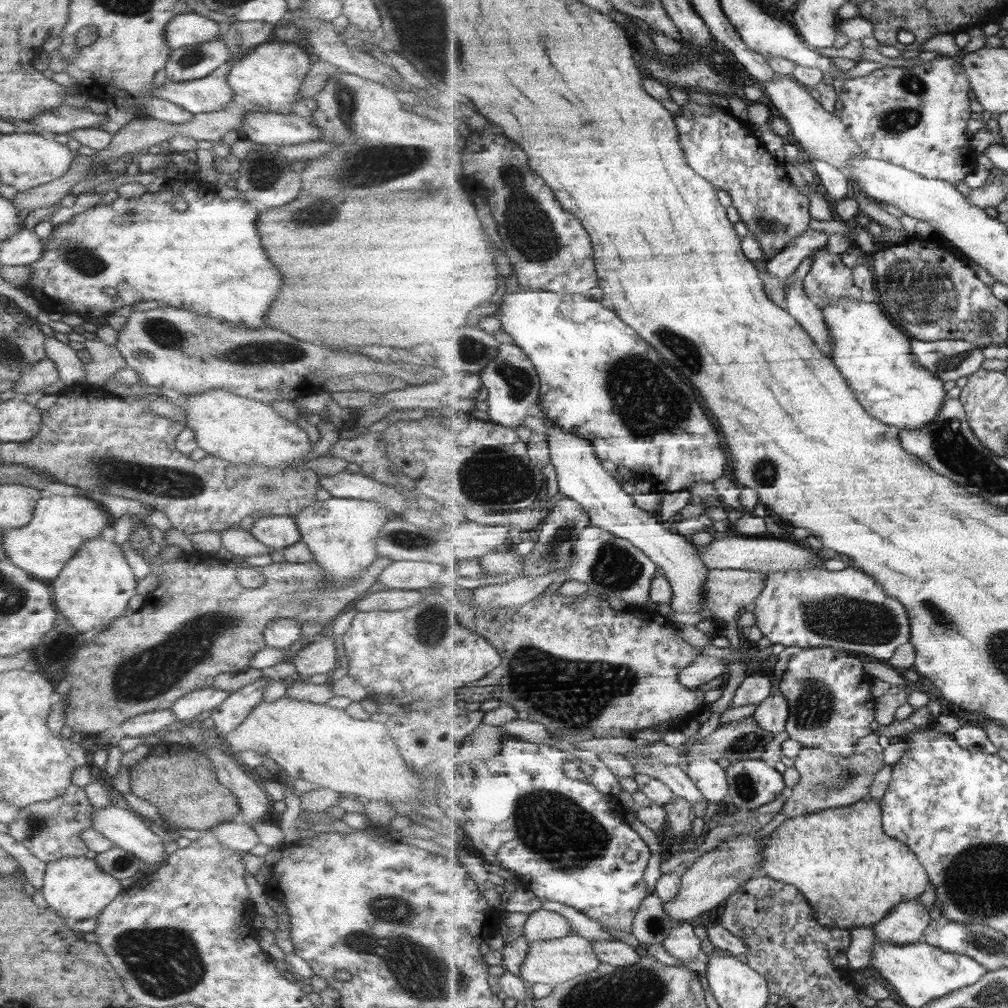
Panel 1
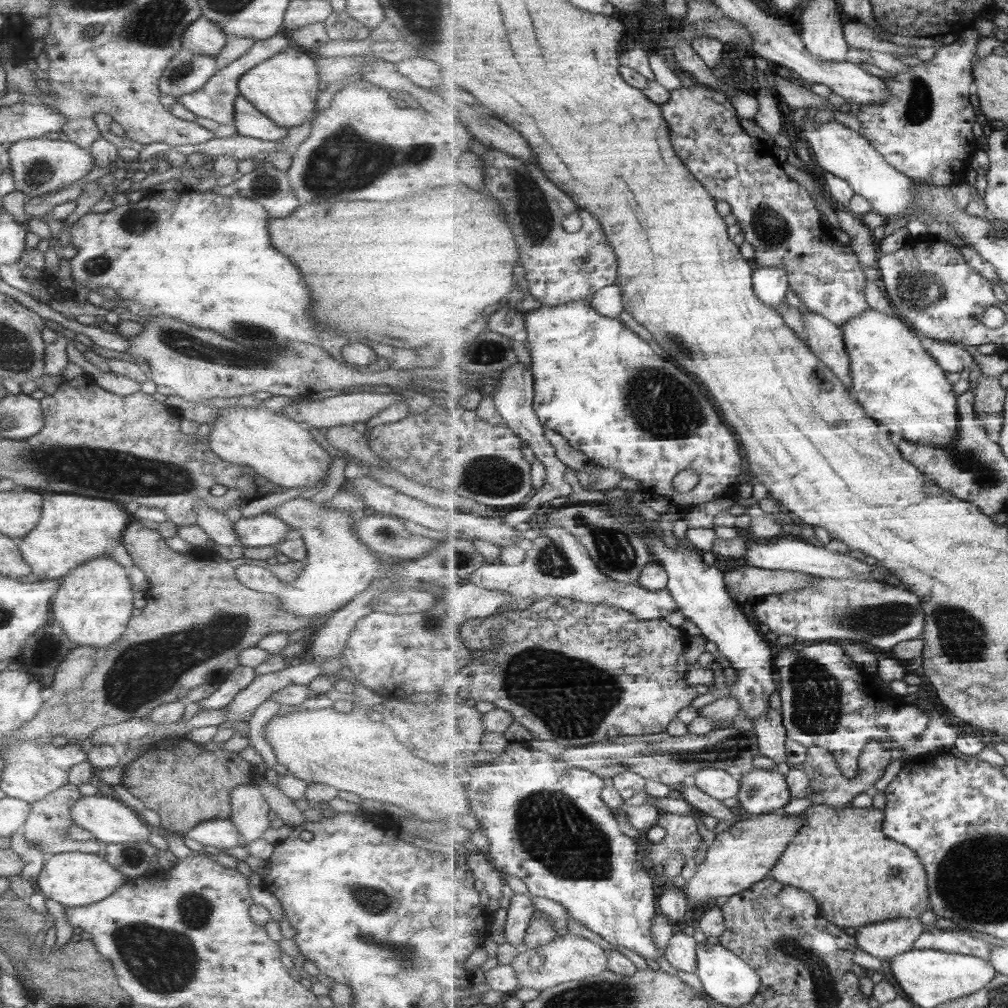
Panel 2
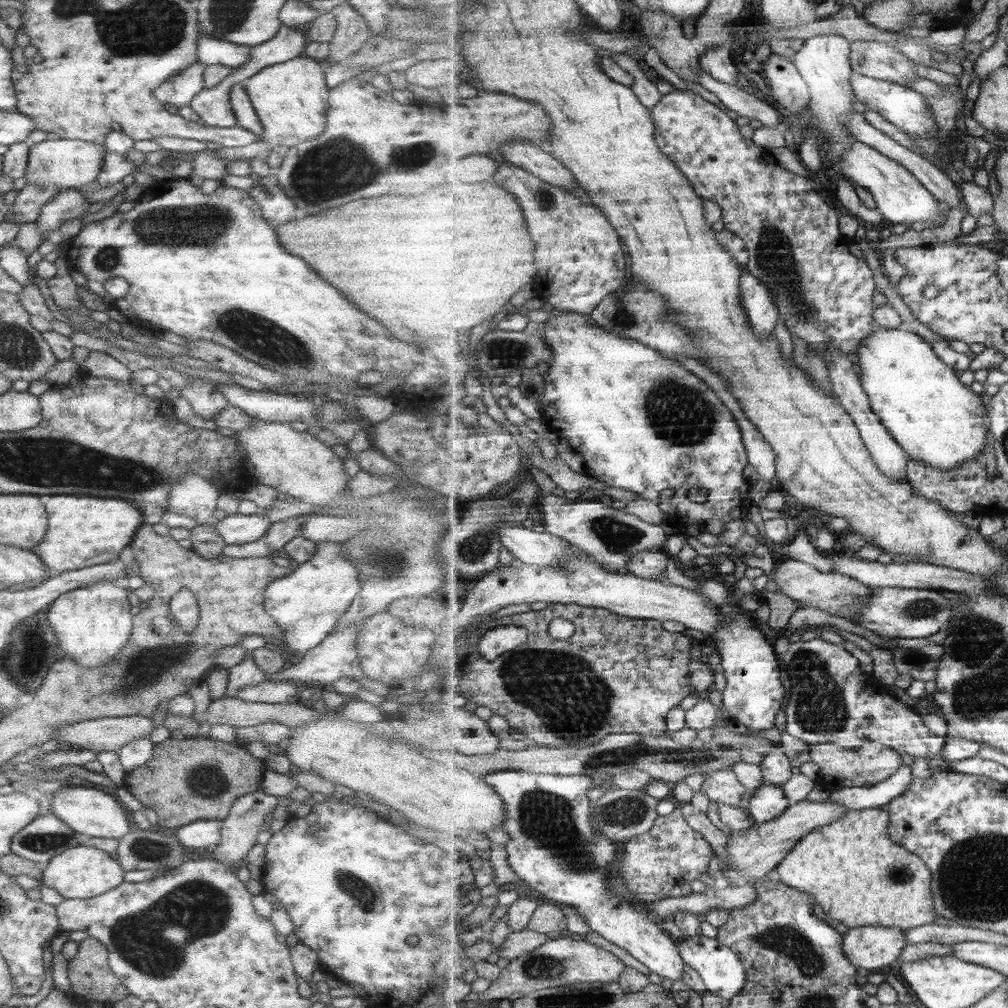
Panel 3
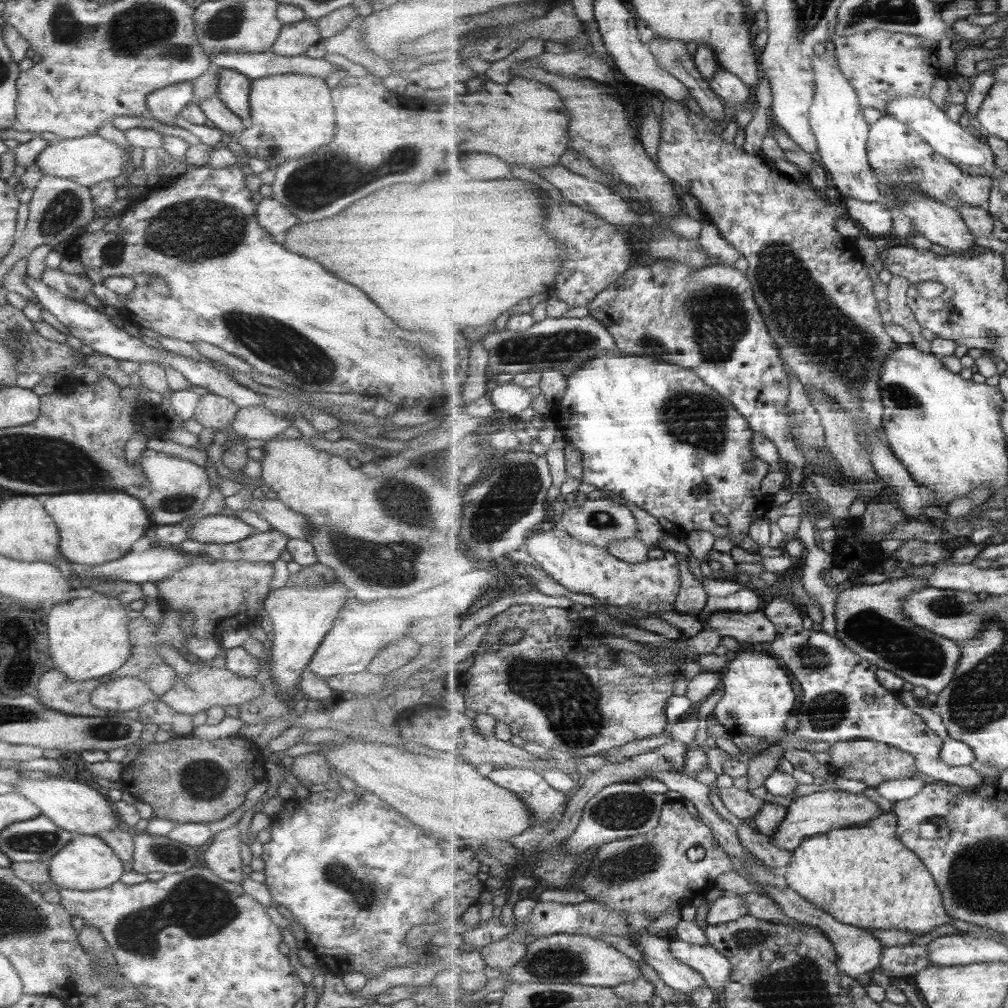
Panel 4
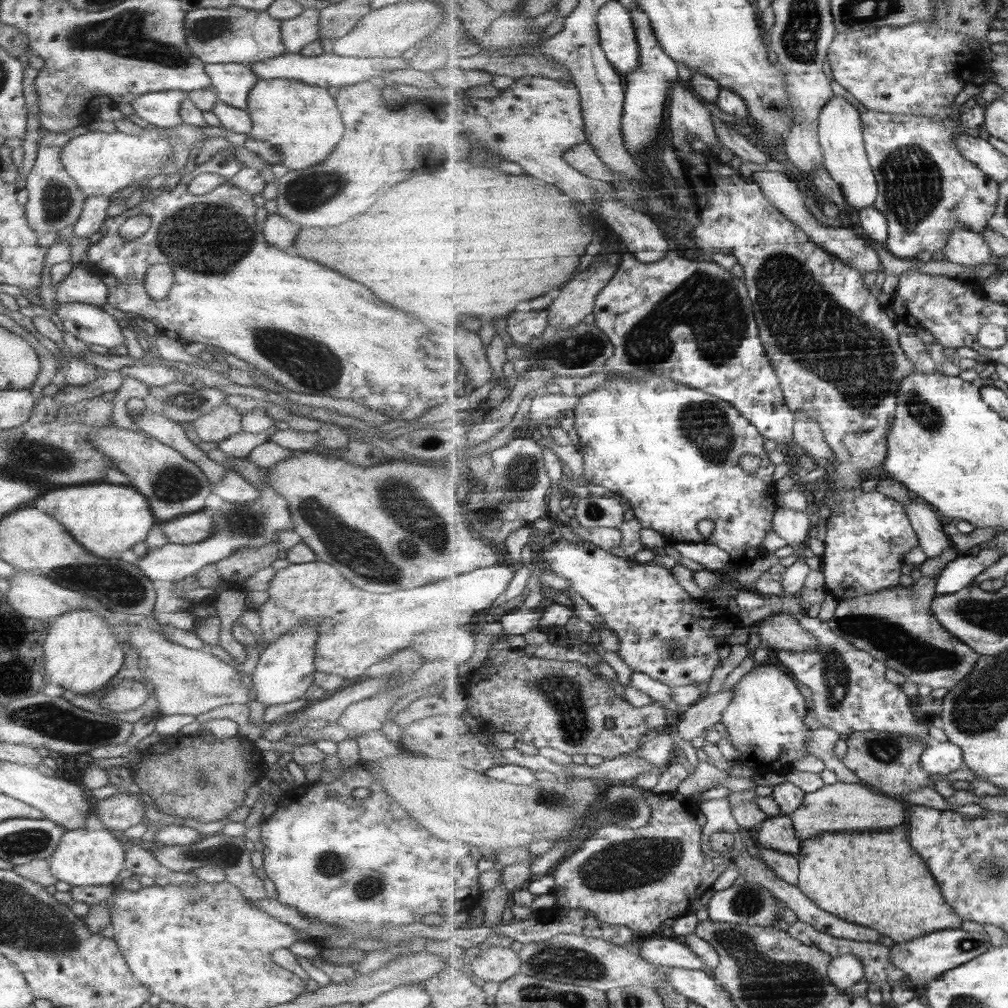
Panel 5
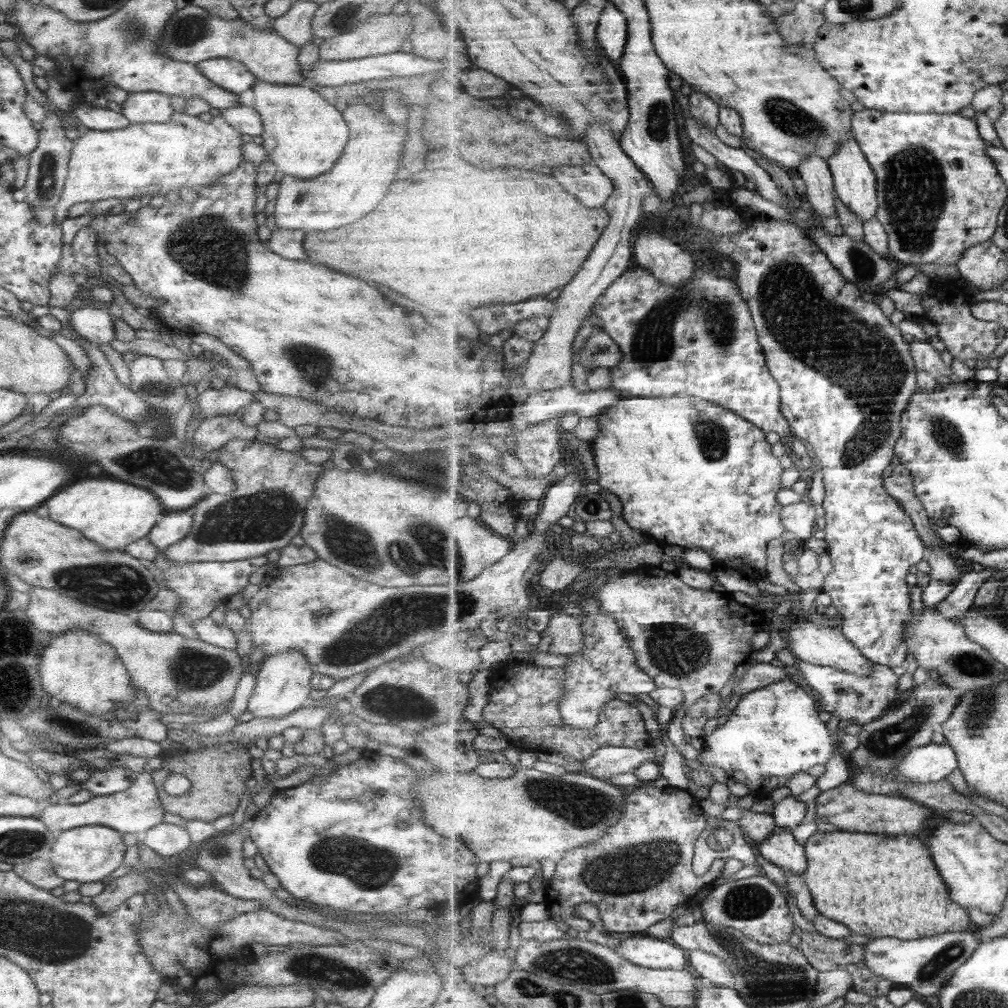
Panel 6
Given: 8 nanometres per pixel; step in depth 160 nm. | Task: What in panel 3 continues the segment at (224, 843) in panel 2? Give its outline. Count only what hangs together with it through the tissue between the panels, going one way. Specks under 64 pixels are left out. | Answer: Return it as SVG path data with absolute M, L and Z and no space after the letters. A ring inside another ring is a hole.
M197 820L175 830L175 841L185 850L205 850L219 842L219 821Z

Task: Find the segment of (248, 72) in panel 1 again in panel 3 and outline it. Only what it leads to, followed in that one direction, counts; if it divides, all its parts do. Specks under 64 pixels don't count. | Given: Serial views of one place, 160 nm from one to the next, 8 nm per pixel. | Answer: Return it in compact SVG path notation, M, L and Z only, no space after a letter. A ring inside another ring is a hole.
M299 56L287 62L272 64L245 79L242 87L261 124L261 134L257 135L259 141L267 142L271 147L280 146L282 151L313 140L324 131L328 88L318 60Z

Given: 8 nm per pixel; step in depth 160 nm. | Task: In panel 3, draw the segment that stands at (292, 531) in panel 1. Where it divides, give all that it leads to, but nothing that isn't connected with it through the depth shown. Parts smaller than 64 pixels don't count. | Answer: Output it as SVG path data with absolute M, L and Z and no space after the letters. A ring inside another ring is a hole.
M261 513L225 515L214 524L218 537L226 545L245 544L260 539L271 523Z

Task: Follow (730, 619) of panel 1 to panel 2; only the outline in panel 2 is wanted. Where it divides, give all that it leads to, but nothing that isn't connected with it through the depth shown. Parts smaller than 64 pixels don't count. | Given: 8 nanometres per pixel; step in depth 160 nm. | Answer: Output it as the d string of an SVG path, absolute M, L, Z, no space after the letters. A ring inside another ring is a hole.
M738 564L734 568L725 568L725 582L730 593L743 593L753 600L760 597L768 597L772 594L783 594L792 590L802 590L810 586L813 575L792 570L769 570Z

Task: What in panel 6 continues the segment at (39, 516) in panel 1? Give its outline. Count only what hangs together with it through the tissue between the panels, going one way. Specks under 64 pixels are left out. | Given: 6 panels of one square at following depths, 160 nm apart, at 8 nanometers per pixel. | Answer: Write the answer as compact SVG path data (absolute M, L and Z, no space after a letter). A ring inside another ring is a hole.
M81 480L45 502L46 517L62 527L80 532L101 548L123 551L126 544L145 537L163 515L160 500L147 490L117 480Z

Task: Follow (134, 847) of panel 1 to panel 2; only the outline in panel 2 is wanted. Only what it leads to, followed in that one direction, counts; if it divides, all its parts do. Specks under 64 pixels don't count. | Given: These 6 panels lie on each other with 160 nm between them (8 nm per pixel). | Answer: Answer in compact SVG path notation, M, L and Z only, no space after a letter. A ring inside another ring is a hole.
M79 795L68 808L69 816L73 825L89 832L95 841L101 841L107 844L119 844L127 842L147 842L149 832L146 823L138 812L131 810L120 800L97 796Z

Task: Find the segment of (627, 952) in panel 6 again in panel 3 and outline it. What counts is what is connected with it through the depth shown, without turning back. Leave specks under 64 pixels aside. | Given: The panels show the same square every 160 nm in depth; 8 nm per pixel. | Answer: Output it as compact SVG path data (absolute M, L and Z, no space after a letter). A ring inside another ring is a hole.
M701 934L688 937L683 940L679 948L684 962L691 969L697 970L699 975L704 978L708 992L730 1001L743 990L747 980L747 969L745 969L738 952L721 944L717 937L708 938Z

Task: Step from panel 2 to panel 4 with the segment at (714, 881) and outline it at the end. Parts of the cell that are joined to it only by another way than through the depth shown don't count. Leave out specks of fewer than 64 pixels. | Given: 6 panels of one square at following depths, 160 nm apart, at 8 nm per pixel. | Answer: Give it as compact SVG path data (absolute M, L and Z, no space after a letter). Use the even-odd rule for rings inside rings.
M824 790L808 794L807 796L797 797L788 806L788 816L777 829L777 833L771 837L773 844L794 851L805 839L812 838L827 832L835 831L839 828L859 827L867 822L875 821L885 812L883 808L873 802L871 798L863 793L855 794L845 790Z

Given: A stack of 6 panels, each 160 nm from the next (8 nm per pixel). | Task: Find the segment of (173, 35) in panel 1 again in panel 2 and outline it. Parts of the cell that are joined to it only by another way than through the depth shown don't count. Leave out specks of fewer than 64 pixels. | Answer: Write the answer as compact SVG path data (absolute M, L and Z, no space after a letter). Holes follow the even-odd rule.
M203 15L185 29L182 48L199 56L217 56L225 44L225 37L216 24L209 22Z

